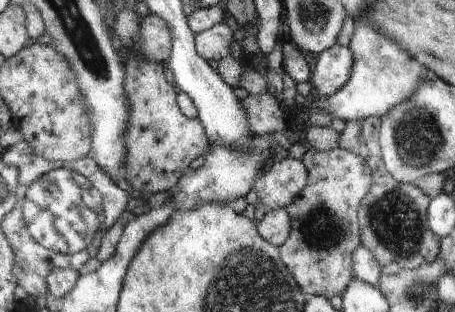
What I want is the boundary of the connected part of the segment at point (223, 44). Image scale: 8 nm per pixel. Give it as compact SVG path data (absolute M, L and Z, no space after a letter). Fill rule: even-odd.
M226 22L218 23L195 36L195 47L208 62L220 60L230 52L233 30Z

